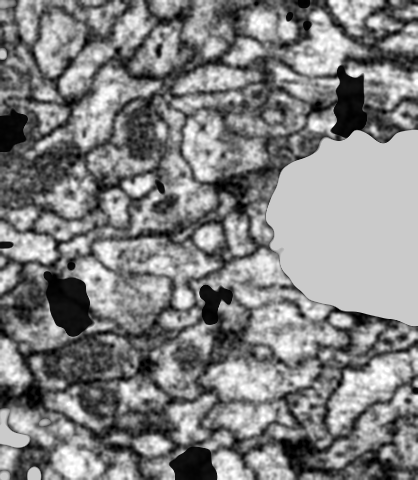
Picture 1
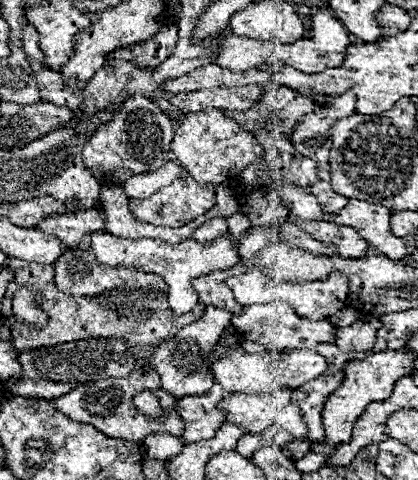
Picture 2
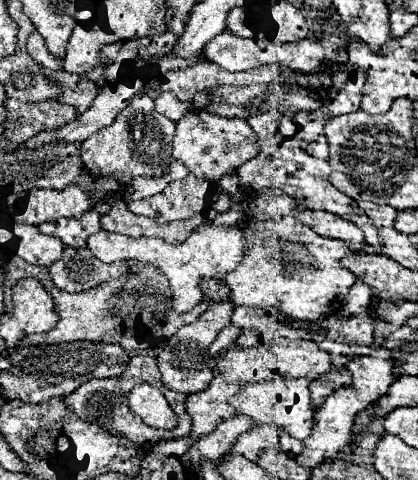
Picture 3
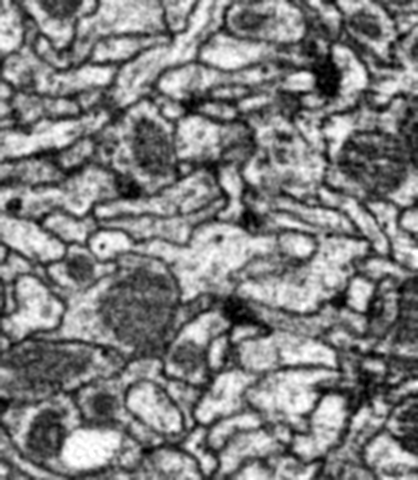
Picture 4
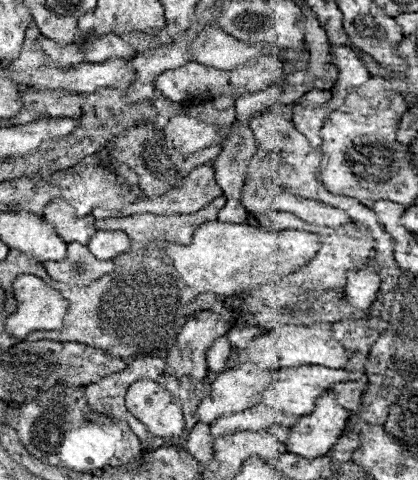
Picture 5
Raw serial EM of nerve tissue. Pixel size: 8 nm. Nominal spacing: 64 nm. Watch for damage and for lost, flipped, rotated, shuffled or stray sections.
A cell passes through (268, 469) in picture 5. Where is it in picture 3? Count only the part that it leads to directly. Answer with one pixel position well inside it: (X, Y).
(244, 477)

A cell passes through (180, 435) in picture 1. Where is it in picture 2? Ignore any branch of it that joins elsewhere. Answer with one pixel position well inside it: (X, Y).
(203, 419)

